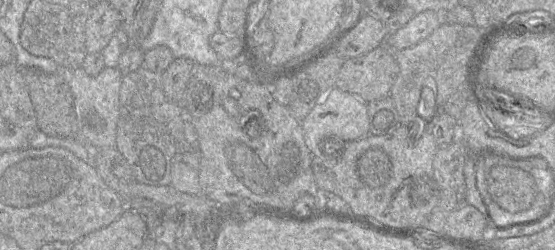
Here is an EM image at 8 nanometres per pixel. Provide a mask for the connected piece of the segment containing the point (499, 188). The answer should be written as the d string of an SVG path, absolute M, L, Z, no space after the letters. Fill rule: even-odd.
M507 165L490 168L487 189L492 200L510 213L529 208L537 193L535 180L529 172Z

